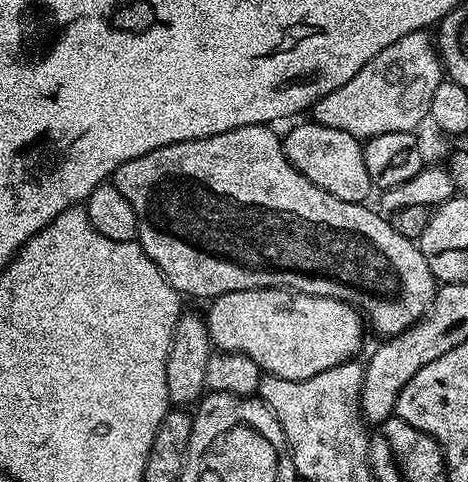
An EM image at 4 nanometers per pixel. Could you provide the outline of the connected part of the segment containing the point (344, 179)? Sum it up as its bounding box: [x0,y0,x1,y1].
[282,120,372,203]

